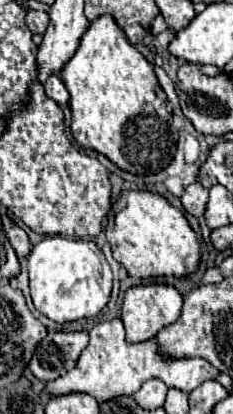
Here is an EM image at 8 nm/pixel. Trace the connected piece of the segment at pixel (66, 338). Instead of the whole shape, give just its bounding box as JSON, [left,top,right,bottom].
[28,332,86,380]

